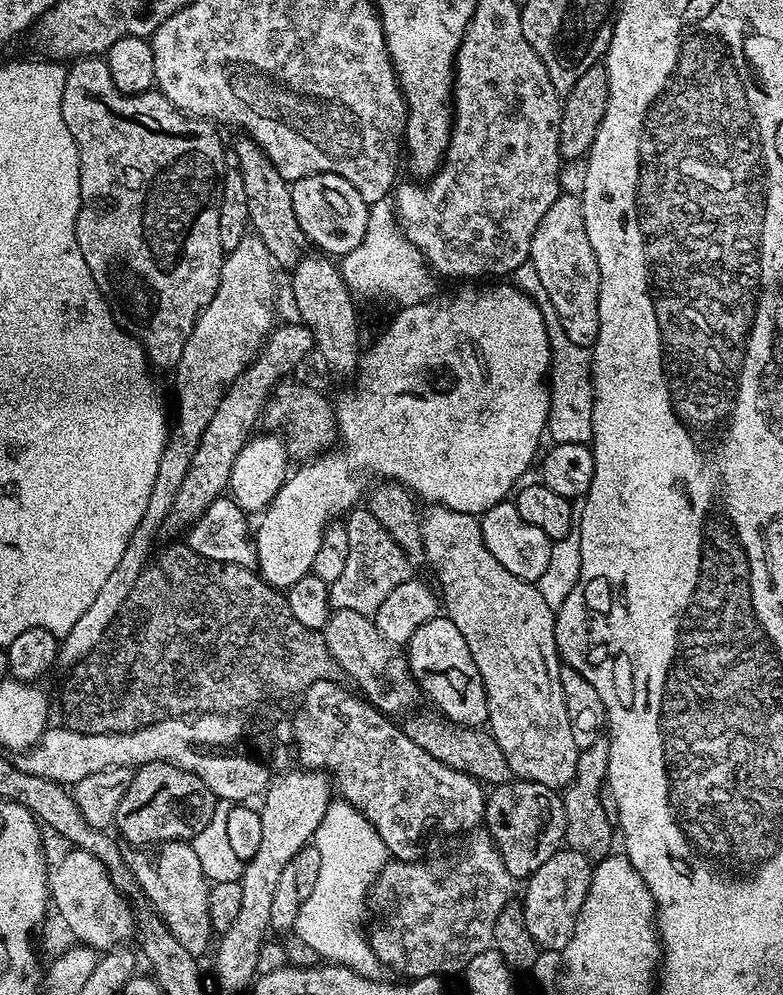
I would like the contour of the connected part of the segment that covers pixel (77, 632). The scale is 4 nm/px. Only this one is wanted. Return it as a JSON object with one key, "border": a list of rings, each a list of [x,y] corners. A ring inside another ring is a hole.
{"border":[[[246,234],[242,242],[225,255],[220,268],[218,290],[207,307],[200,312],[194,330],[183,347],[182,358],[174,369],[176,420],[174,416],[174,423],[156,471],[154,490],[150,492],[146,514],[142,514],[142,522],[138,522],[118,566],[114,566],[110,578],[106,578],[102,590],[98,590],[94,602],[90,602],[86,614],[82,614],[70,634],[60,640],[58,664],[61,669],[75,669],[80,661],[95,650],[98,642],[102,642],[118,610],[122,610],[130,590],[134,590],[134,582],[138,582],[138,578],[144,573],[150,560],[148,554],[152,550],[152,543],[156,540],[156,534],[158,536],[161,533],[164,519],[174,502],[174,494],[178,486],[182,486],[182,478],[186,478],[186,470],[194,458],[194,450],[198,450],[198,442],[202,442],[202,434],[206,434],[206,426],[210,426],[210,418],[214,418],[218,402],[222,402],[234,379],[253,361],[274,326],[274,270],[276,268],[272,256],[265,244],[254,234]]]}

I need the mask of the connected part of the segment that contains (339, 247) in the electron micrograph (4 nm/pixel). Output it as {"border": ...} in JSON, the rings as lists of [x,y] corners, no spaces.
{"border":[[[319,172],[313,176],[304,176],[301,180],[293,180],[290,184],[294,214],[298,218],[298,226],[309,241],[317,244],[321,253],[332,258],[341,258],[350,254],[366,232],[367,216],[370,205],[338,174]]]}

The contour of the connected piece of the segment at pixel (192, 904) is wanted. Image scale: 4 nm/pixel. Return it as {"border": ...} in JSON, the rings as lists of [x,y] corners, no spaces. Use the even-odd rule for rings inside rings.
{"border":[[[169,840],[155,850],[145,850],[140,846],[132,846],[124,852],[124,860],[132,871],[132,878],[137,889],[144,891],[151,907],[164,920],[165,926],[174,934],[174,938],[190,954],[203,957],[204,951],[214,940],[210,910],[208,909],[208,890],[210,881],[203,874],[201,863],[194,854],[191,843],[183,840]]]}

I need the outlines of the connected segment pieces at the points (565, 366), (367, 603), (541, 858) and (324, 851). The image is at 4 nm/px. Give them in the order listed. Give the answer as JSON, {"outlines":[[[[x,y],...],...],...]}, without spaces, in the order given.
{"outlines":[[[[522,270],[515,275],[517,287],[532,297],[543,314],[547,326],[547,340],[551,348],[551,366],[549,368],[549,404],[545,431],[555,444],[588,444],[593,434],[593,378],[592,351],[587,345],[571,342],[567,337],[561,319],[554,310],[549,295],[542,287],[540,278],[532,270]]],[[[357,506],[347,513],[346,516],[346,538],[350,538],[350,551],[346,553],[346,567],[342,569],[342,575],[331,584],[328,589],[330,602],[333,609],[354,610],[354,614],[375,617],[378,606],[382,606],[382,601],[394,591],[402,582],[413,579],[414,565],[408,559],[408,555],[390,538],[386,526],[374,518],[371,507]]],[[[513,778],[509,784],[495,785],[487,793],[484,824],[502,854],[502,862],[506,862],[506,870],[517,878],[527,878],[542,866],[542,862],[550,862],[550,858],[561,851],[568,825],[563,795],[557,789],[532,780]]],[[[347,802],[328,805],[316,831],[314,844],[322,858],[322,866],[319,867],[314,890],[300,902],[294,935],[311,945],[321,961],[341,964],[360,976],[375,977],[378,961],[366,928],[364,932],[364,899],[390,863],[388,848],[376,827]]]]}

